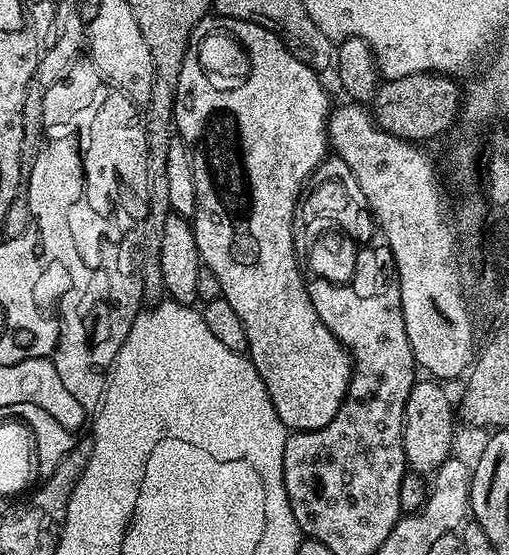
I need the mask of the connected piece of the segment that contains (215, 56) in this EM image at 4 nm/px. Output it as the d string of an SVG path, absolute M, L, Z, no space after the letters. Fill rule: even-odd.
M215 18L214 32L206 35L202 40L195 42L186 48L186 56L180 65L180 77L174 90L174 125L177 134L186 144L190 153L190 163L194 167L196 177L196 213L192 220L194 236L198 252L205 267L212 269L216 275L222 290L221 298L226 299L244 325L244 333L247 334L248 357L254 362L256 373L260 373L262 386L272 397L272 405L278 414L278 422L282 423L291 432L315 431L332 417L340 409L340 405L346 400L346 390L350 384L350 355L342 342L330 332L328 325L320 321L316 309L306 292L306 280L300 270L300 259L294 256L294 223L296 227L296 208L300 203L306 181L309 179L322 160L328 155L328 124L332 110L332 95L327 91L323 76L312 70L304 61L297 59L284 45L284 41L276 33L272 33L267 27L261 27L258 23L248 21L236 21L235 19Z

